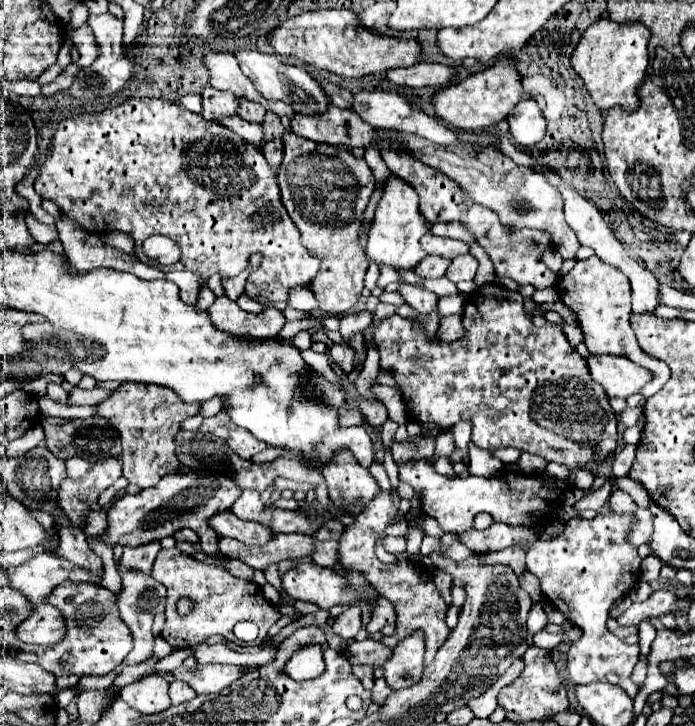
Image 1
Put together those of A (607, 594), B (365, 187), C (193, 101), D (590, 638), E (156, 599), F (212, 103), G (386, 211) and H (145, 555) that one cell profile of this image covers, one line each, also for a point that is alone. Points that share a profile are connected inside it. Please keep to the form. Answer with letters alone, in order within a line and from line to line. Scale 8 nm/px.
A D
B
C
E
F
G
H

